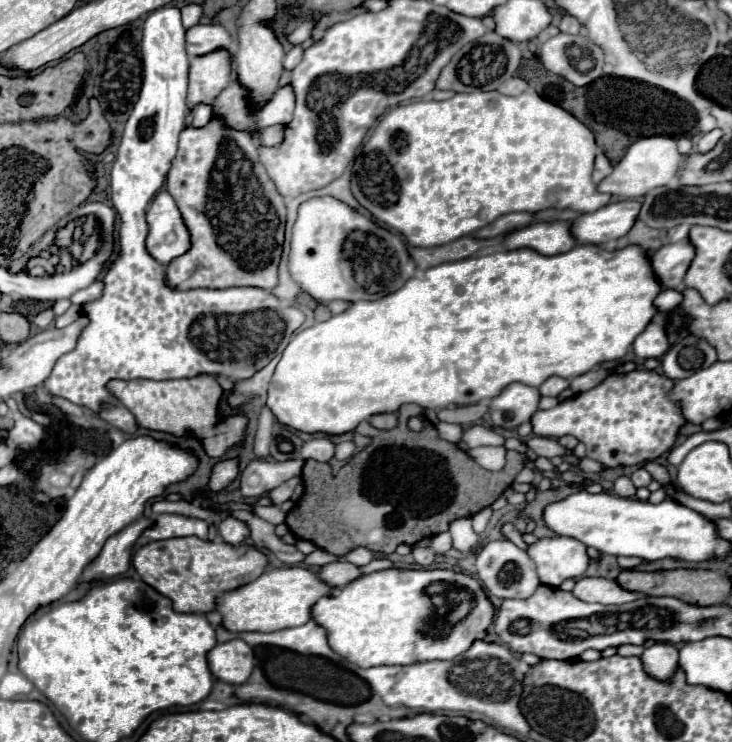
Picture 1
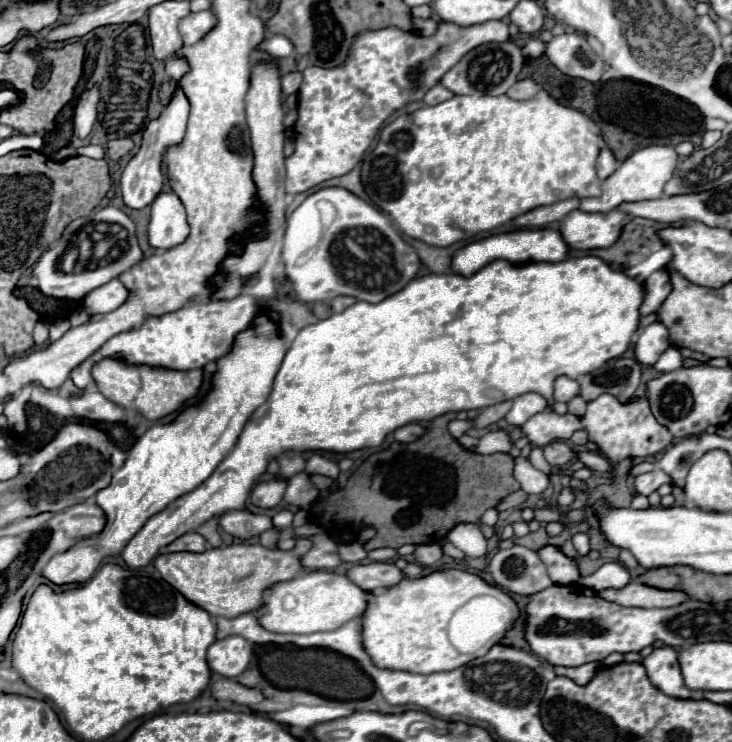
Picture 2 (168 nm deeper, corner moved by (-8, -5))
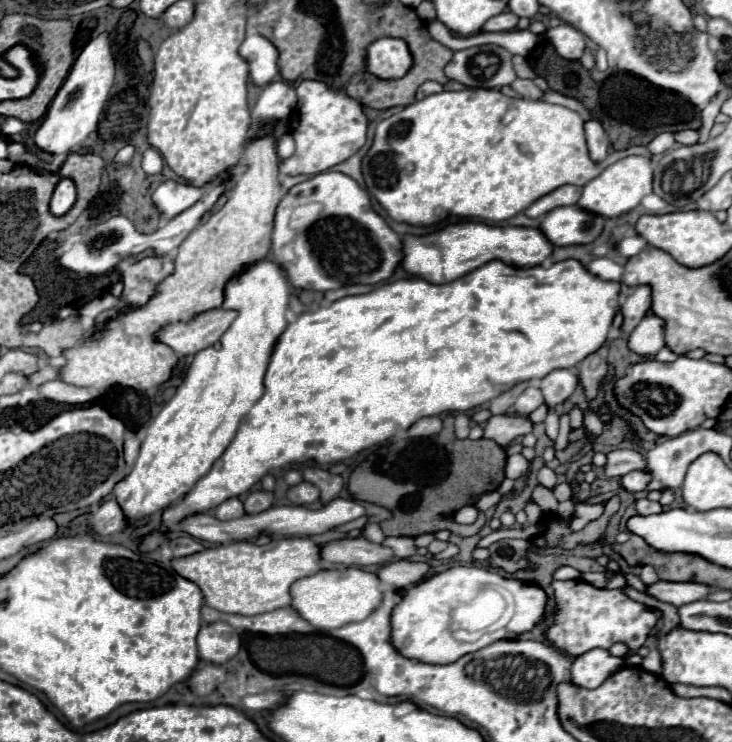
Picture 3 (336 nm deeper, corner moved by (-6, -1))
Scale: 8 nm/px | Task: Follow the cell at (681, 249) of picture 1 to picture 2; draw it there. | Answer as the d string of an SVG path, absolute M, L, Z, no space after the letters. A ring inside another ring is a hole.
M666 270L654 272L646 282L644 282L644 302L640 306L640 314L648 316L658 312L666 296L670 294L670 278Z

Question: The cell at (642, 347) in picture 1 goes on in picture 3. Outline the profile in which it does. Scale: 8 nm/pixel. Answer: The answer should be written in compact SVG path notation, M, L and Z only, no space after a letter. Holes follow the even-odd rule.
M652 312L642 318L628 338L628 348L638 356L654 356L664 346L664 320Z

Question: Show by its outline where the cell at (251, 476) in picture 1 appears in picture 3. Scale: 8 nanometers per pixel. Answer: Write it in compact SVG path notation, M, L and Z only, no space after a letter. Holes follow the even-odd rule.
M256 490L250 492L248 498L244 500L244 508L248 514L256 514L256 512L264 512L272 506L274 500L274 492L264 492L264 490Z

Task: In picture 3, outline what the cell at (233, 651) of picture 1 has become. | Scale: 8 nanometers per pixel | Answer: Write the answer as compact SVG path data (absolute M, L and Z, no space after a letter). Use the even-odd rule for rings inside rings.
M214 622L202 626L198 634L198 652L200 658L212 664L226 664L240 650L240 634L232 630L226 622Z

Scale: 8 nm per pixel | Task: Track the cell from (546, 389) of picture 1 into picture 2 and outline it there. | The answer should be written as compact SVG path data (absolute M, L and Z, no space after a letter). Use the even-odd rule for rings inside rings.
M558 376L554 382L554 400L556 402L568 402L578 394L580 386L576 380L566 378L566 376Z

